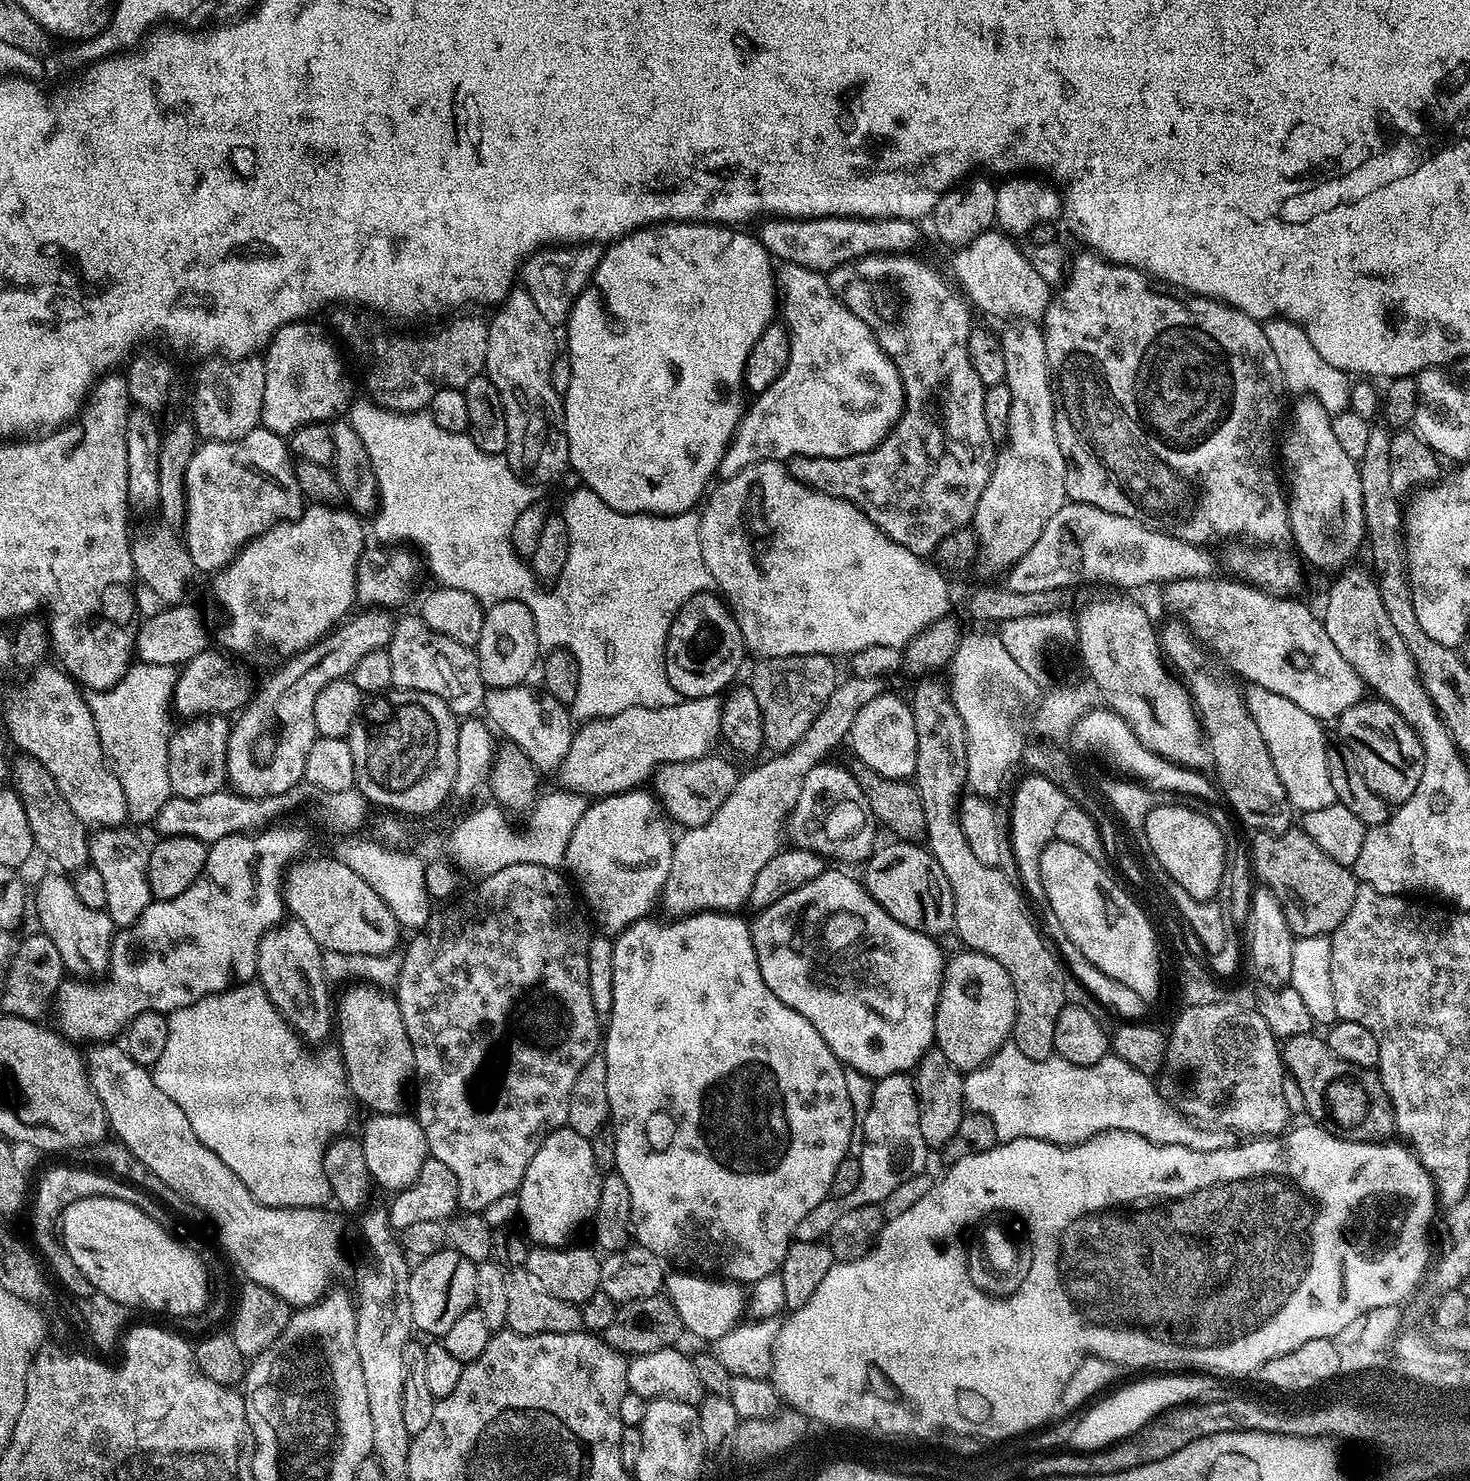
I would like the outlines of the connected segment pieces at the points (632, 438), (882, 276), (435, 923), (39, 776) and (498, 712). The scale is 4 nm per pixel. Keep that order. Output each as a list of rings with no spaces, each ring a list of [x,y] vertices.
[[[665,222],[647,228],[637,228],[636,231],[630,233],[628,236],[609,243],[604,248],[604,257],[598,262],[598,270],[594,270],[592,280],[586,285],[582,290],[582,294],[574,302],[572,313],[568,316],[568,323],[566,325],[566,331],[568,331],[568,349],[566,349],[566,355],[570,362],[570,390],[562,393],[564,401],[564,433],[568,439],[568,462],[571,471],[573,473],[576,471],[584,479],[581,481],[587,487],[592,488],[594,494],[598,494],[598,498],[602,498],[602,502],[606,502],[606,506],[610,506],[614,510],[618,510],[619,512],[638,512],[645,516],[677,516],[683,512],[693,511],[697,507],[695,504],[698,503],[697,505],[699,505],[705,499],[706,493],[713,483],[712,475],[715,477],[720,471],[720,463],[726,454],[728,444],[732,441],[732,436],[740,425],[740,417],[746,411],[745,405],[743,403],[740,405],[740,392],[742,393],[742,389],[744,388],[744,367],[750,358],[750,350],[754,350],[754,342],[758,342],[762,330],[766,330],[766,326],[773,323],[775,316],[772,315],[775,312],[777,315],[778,312],[778,285],[776,282],[776,272],[774,271],[773,257],[769,256],[767,250],[760,245],[759,239],[753,233],[751,236],[750,233],[744,231],[748,230],[737,230],[735,227],[722,224],[698,224],[695,222]]]
[[[885,254],[882,256],[863,256],[860,260],[851,260],[842,266],[833,268],[827,273],[826,279],[828,288],[842,301],[847,308],[858,318],[862,318],[862,322],[866,322],[866,326],[870,326],[870,330],[874,334],[874,338],[878,342],[878,346],[882,346],[882,350],[894,362],[894,366],[900,375],[900,381],[904,387],[904,411],[900,413],[896,420],[896,425],[892,427],[892,431],[884,437],[879,446],[872,449],[871,452],[863,452],[862,454],[854,454],[846,458],[810,458],[809,456],[794,456],[787,461],[786,467],[788,473],[792,475],[792,479],[799,484],[807,484],[810,488],[815,488],[818,492],[825,492],[831,496],[837,496],[843,500],[848,500],[854,506],[858,506],[870,518],[870,522],[874,522],[887,534],[894,542],[898,542],[898,546],[904,546],[906,550],[910,550],[914,554],[925,558],[931,557],[935,553],[938,542],[942,542],[942,538],[946,538],[946,534],[954,534],[954,530],[959,528],[967,528],[971,525],[972,516],[976,512],[978,506],[978,498],[982,498],[982,490],[986,490],[986,482],[990,482],[990,474],[992,466],[996,462],[997,445],[992,445],[993,429],[988,426],[983,409],[984,392],[986,387],[979,380],[978,374],[974,372],[971,366],[971,356],[967,352],[967,338],[974,327],[972,321],[973,313],[970,311],[970,304],[967,299],[951,283],[940,277],[940,272],[936,268],[931,268],[924,260],[919,260],[913,254]]]
[[[515,864],[506,866],[506,870],[485,875],[477,879],[480,881],[464,897],[461,895],[445,903],[441,912],[440,909],[433,911],[426,926],[413,935],[416,937],[409,942],[408,949],[402,952],[394,995],[402,1014],[402,1022],[406,1026],[406,1034],[410,1038],[410,1046],[414,1050],[414,1115],[422,1126],[422,1134],[426,1134],[429,1157],[442,1162],[442,1166],[454,1174],[458,1182],[457,1205],[468,1214],[483,1213],[490,1202],[498,1202],[498,1198],[511,1196],[519,1189],[526,1174],[526,1166],[530,1166],[530,1158],[538,1154],[542,1142],[550,1133],[567,1125],[570,1090],[574,1090],[574,1081],[578,1074],[582,1074],[582,1066],[586,1066],[586,1062],[597,1056],[602,1048],[602,1020],[594,1010],[588,981],[589,921],[574,895],[573,885],[568,885],[560,874],[557,869],[541,864]]]
[[[27,754],[17,757],[10,764],[10,784],[26,806],[26,818],[29,819],[30,830],[34,834],[36,852],[44,855],[52,866],[64,874],[75,874],[81,868],[89,867],[89,829],[80,821],[78,814],[70,810],[70,802],[62,798],[62,790],[58,790],[54,778],[50,778],[50,770],[46,770],[42,762]]]
[[[519,686],[515,688],[494,688],[485,691],[483,711],[488,711],[487,719],[504,735],[509,744],[517,744],[528,756],[537,773],[555,773],[572,745],[574,723],[568,717],[569,709],[559,704],[554,697],[543,691]]]

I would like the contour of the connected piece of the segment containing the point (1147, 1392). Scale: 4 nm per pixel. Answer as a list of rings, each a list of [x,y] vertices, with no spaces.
[[[1172,1372],[1153,1376],[1156,1377],[1138,1380],[1122,1388],[1117,1387],[1093,1401],[1080,1414],[1082,1416],[1076,1424],[1071,1425],[1068,1433],[1069,1447],[1077,1452],[1096,1452],[1136,1433],[1154,1417],[1171,1408],[1183,1404],[1228,1401],[1236,1394],[1233,1386],[1235,1383],[1231,1379],[1213,1376],[1211,1373]]]

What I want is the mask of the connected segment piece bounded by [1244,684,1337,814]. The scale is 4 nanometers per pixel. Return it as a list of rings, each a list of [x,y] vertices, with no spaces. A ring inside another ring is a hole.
[[[1257,684],[1244,692],[1244,704],[1254,722],[1258,722],[1258,730],[1262,730],[1262,742],[1266,742],[1266,750],[1270,750],[1270,762],[1274,762],[1274,770],[1278,770],[1278,779],[1293,809],[1303,814],[1337,803],[1330,780],[1330,762],[1326,762],[1330,740],[1324,737],[1325,725],[1306,714],[1306,710],[1294,706],[1290,698],[1282,698],[1282,694],[1274,694]]]

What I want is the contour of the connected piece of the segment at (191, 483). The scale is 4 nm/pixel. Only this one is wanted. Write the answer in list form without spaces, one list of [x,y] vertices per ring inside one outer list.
[[[263,426],[251,429],[241,440],[201,443],[186,466],[184,485],[188,493],[182,539],[200,574],[219,572],[254,537],[275,524],[299,520],[306,507],[285,437]]]

